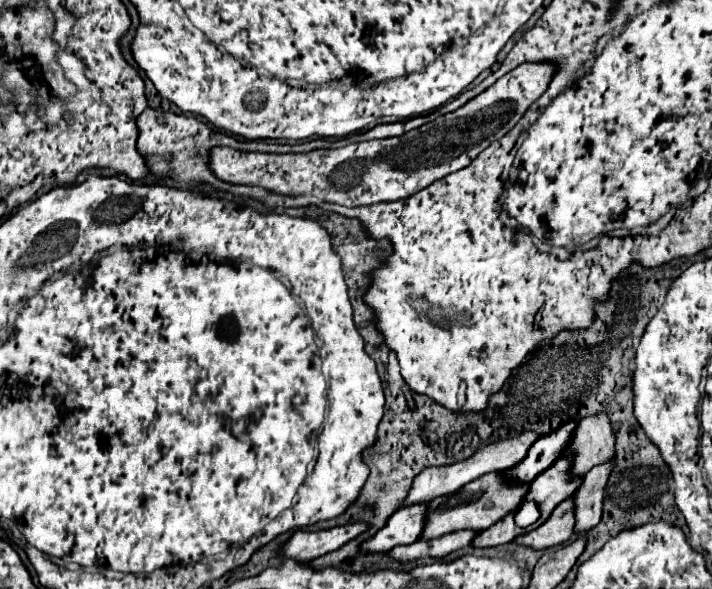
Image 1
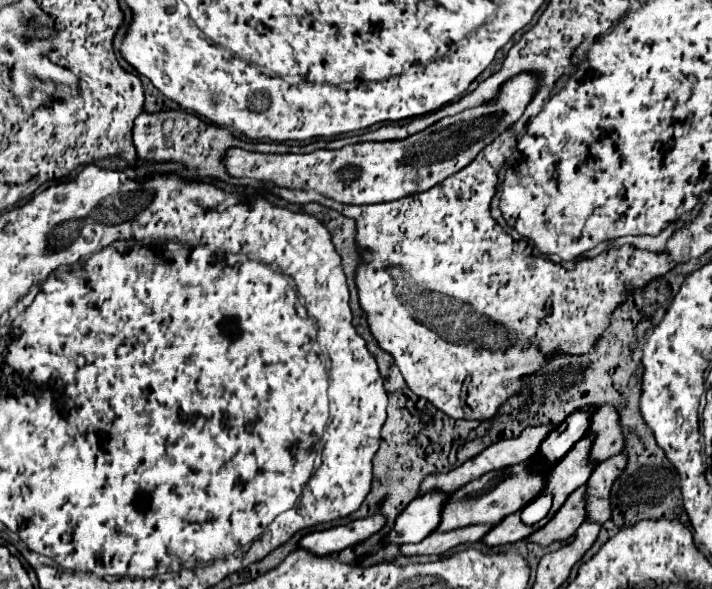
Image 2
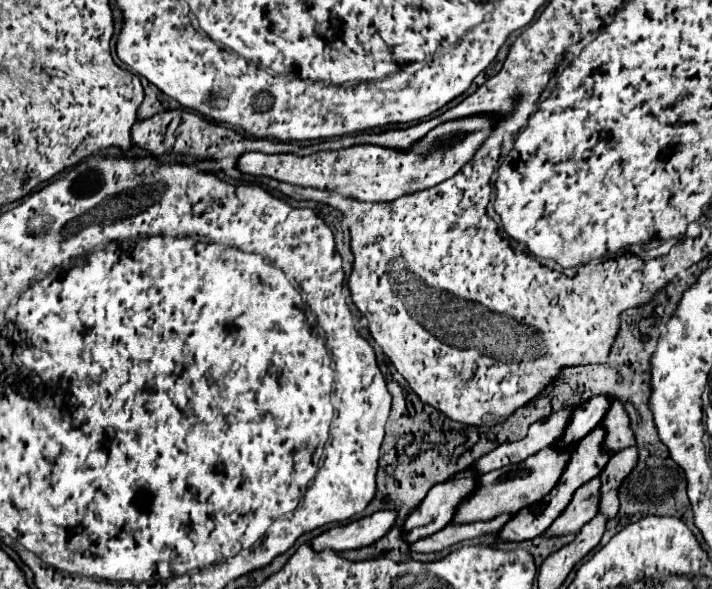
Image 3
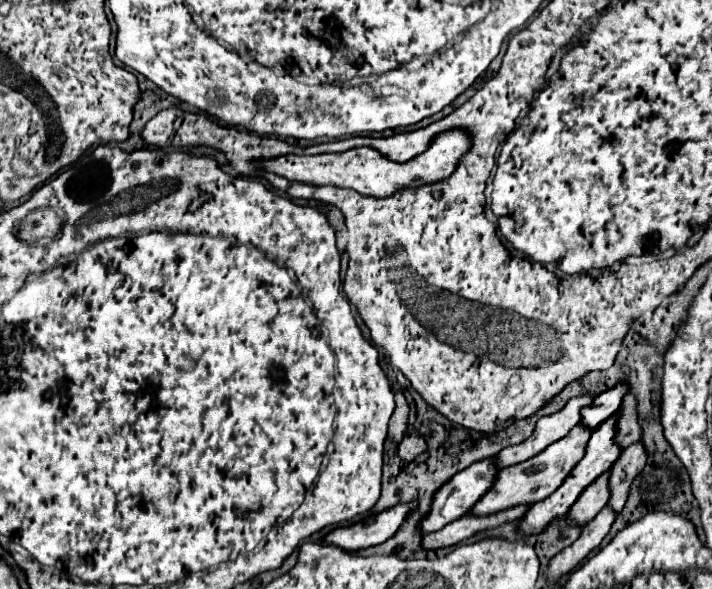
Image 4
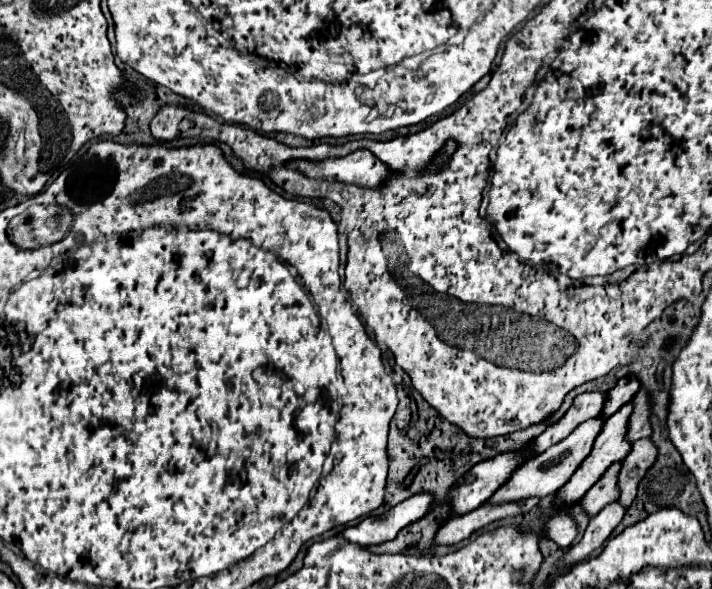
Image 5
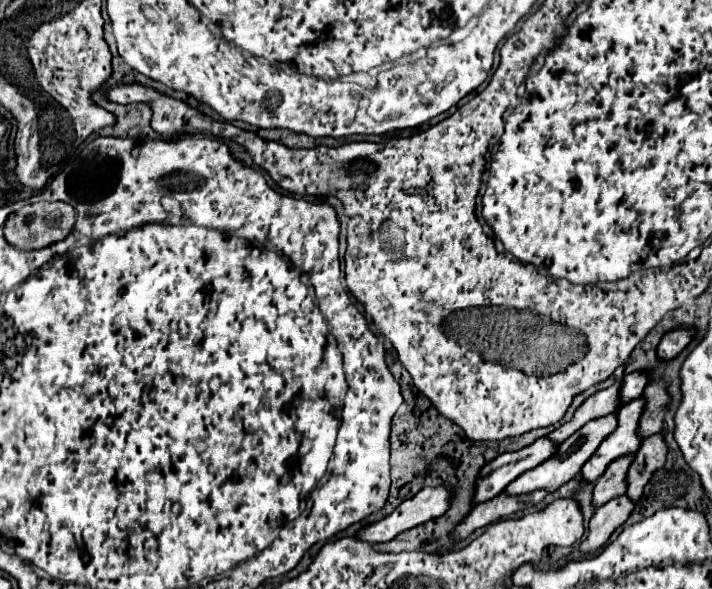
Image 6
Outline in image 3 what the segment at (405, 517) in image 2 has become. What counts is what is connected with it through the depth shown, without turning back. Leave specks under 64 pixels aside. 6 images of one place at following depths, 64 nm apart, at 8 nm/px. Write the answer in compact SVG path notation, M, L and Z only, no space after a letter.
M464 470L452 480L432 486L426 498L412 508L404 520L402 538L412 544L444 528L452 520L452 508L456 508L456 500L460 500L460 496L468 496L468 488L472 488L474 482L476 474L472 474L472 470Z

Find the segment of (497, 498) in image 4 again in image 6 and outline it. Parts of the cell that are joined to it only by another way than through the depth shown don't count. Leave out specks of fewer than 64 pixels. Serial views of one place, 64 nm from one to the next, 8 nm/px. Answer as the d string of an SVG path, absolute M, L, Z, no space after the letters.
M608 414L608 416L602 416L602 418L590 420L588 424L584 424L584 428L580 428L570 438L566 438L558 446L558 452L554 456L550 456L548 460L544 460L536 468L532 468L532 470L524 472L522 476L518 476L512 484L506 486L504 492L508 496L522 496L522 494L530 494L530 492L536 492L536 490L546 490L546 492L558 490L562 484L566 484L574 476L578 476L578 472L584 466L584 462L592 456L592 452L596 452L596 448L600 446L600 440L604 440L604 436L608 436L608 432L612 432L614 426L616 426L616 414Z

